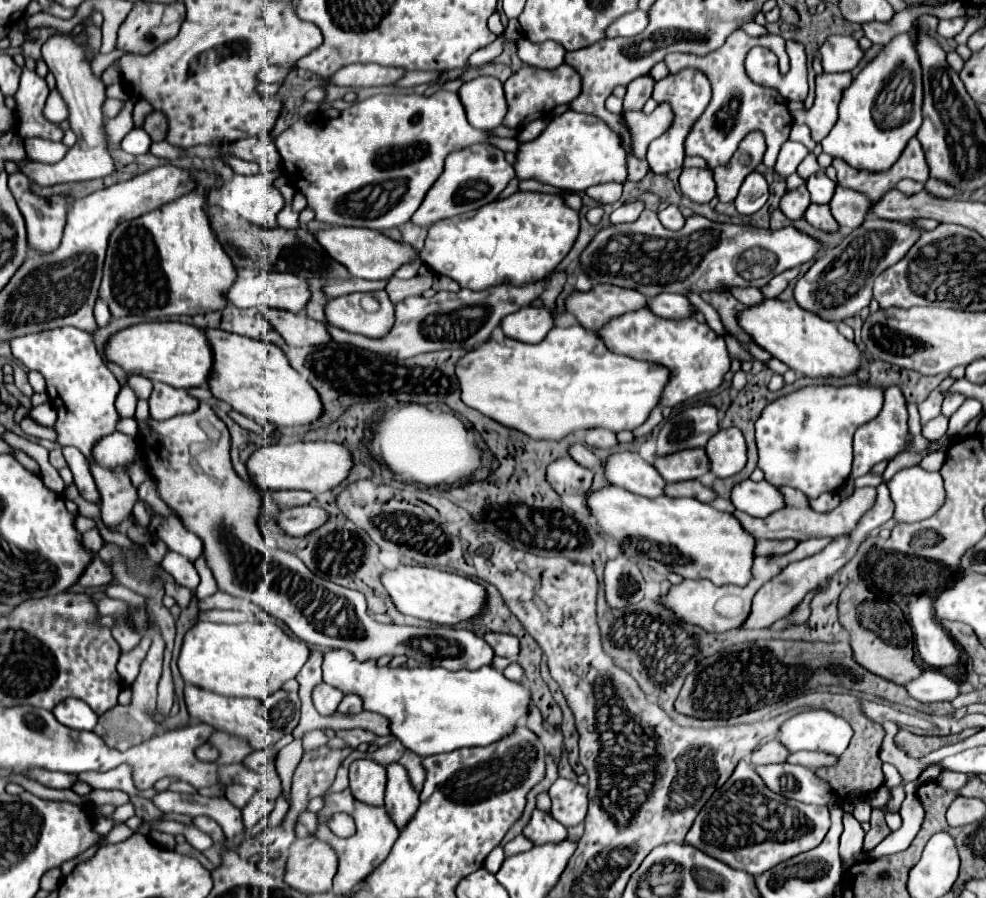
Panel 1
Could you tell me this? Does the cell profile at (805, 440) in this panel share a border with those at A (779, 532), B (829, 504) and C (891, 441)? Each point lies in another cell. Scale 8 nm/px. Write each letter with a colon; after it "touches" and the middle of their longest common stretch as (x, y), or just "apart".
A: touches (795, 489)
B: touches (823, 493)
C: touches (862, 425)

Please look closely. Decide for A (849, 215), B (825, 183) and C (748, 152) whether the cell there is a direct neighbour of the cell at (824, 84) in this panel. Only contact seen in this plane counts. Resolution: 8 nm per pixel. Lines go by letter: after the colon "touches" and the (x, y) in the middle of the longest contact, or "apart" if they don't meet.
A: apart
B: apart
C: apart

